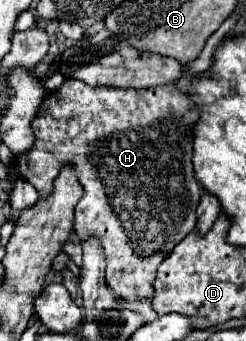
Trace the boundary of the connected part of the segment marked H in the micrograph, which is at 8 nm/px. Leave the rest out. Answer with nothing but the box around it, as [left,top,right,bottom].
[16,79,200,301]

